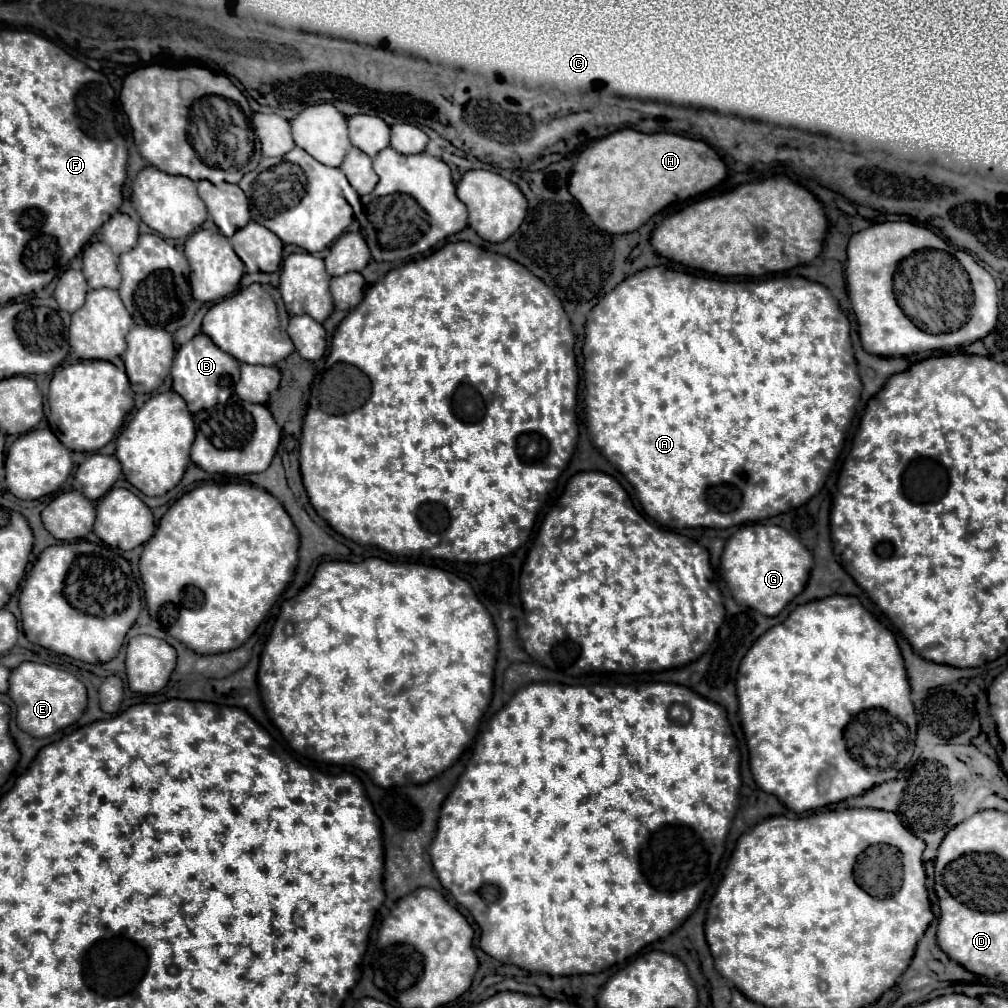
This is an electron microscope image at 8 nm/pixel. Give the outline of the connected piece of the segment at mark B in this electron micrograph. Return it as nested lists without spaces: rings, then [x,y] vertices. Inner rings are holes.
[[[199,333],[179,347],[173,359],[171,377],[173,377],[173,391],[185,399],[191,413],[197,413],[201,409],[211,409],[219,401],[227,401],[231,397],[239,381],[239,361],[229,353],[221,351],[207,335]]]

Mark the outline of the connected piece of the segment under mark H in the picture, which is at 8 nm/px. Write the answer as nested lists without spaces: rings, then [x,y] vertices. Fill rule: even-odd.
[[[633,129],[615,131],[589,145],[577,159],[569,179],[569,193],[581,203],[589,219],[603,231],[627,233],[641,227],[649,217],[665,209],[679,197],[697,197],[727,177],[723,159],[703,141],[693,141],[673,133],[639,133]]]

